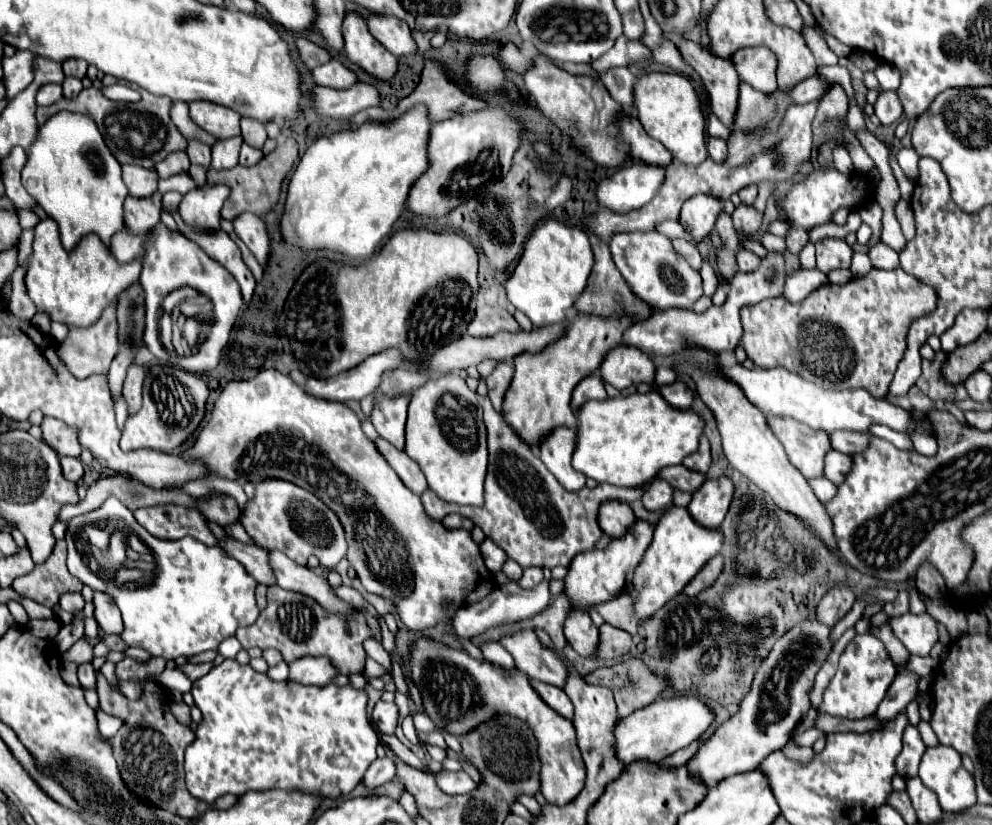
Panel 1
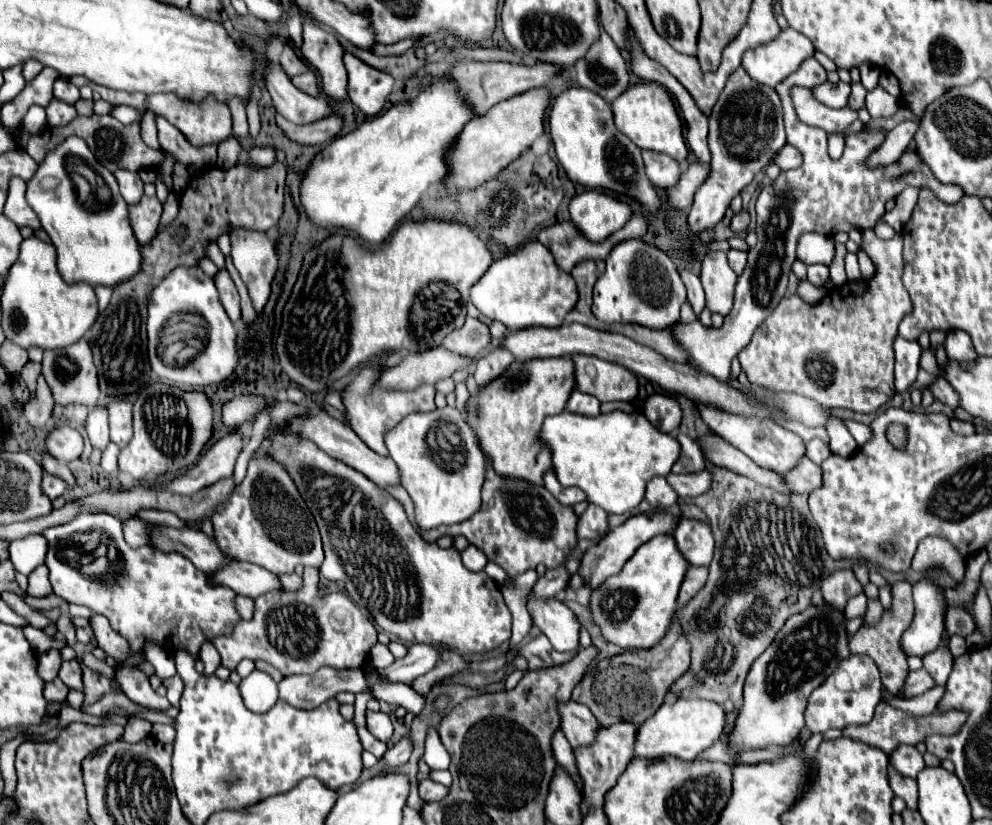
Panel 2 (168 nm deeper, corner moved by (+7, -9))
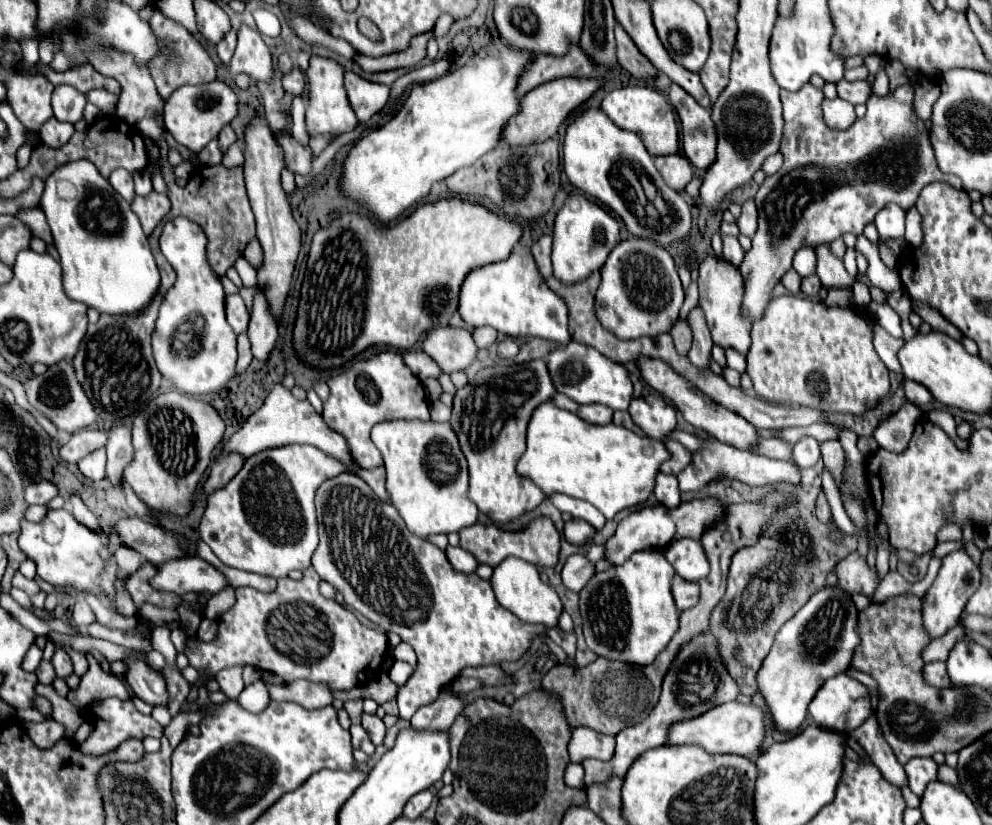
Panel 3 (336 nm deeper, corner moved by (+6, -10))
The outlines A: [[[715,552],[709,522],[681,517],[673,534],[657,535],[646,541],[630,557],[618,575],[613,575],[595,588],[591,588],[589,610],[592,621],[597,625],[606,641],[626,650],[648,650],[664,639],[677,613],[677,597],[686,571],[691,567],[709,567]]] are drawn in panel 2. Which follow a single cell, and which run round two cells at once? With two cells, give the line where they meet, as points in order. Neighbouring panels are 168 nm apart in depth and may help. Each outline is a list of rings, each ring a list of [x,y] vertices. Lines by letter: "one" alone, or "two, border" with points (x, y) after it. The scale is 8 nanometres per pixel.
A: two, border (673, 534), (672, 537), (676, 550), (688, 566)

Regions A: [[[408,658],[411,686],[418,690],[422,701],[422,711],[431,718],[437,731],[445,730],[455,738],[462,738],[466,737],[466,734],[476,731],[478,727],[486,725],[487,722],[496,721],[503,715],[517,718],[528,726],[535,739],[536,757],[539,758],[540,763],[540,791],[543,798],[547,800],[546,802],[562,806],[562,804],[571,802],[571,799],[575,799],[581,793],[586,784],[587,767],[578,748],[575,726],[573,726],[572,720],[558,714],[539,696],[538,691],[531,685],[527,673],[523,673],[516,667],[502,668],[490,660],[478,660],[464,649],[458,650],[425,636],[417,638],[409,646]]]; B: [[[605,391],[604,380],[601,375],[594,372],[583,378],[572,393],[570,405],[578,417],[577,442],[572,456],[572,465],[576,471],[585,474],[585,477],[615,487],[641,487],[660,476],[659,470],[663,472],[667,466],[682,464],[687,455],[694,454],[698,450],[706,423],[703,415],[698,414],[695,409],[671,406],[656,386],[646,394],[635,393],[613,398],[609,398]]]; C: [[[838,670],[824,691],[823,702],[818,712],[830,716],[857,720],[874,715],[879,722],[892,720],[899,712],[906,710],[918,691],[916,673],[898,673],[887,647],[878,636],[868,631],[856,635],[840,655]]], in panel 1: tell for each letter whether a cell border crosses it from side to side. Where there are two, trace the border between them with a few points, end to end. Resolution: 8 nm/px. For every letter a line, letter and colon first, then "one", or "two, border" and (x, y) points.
A: one
B: two, border (607, 397), (604, 399), (590, 399), (576, 413)
C: two, border (897, 672), (876, 707), (874, 714)

